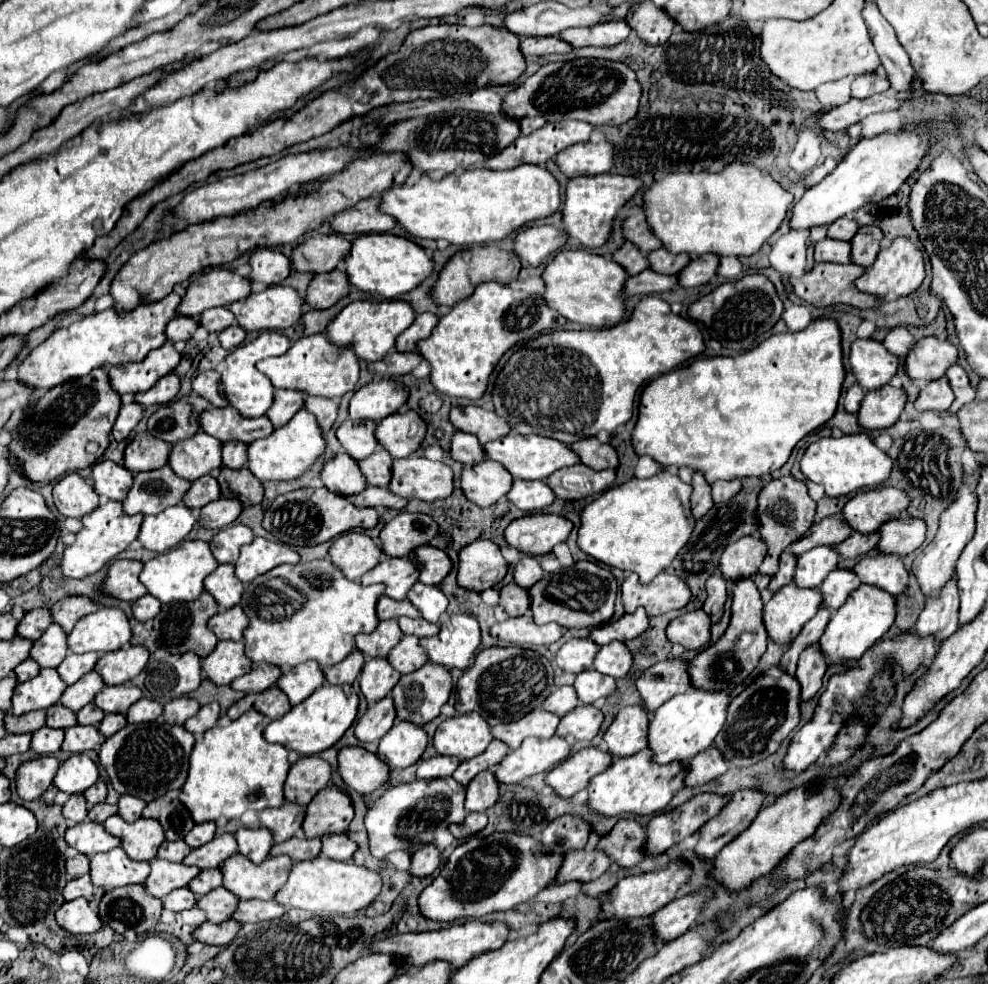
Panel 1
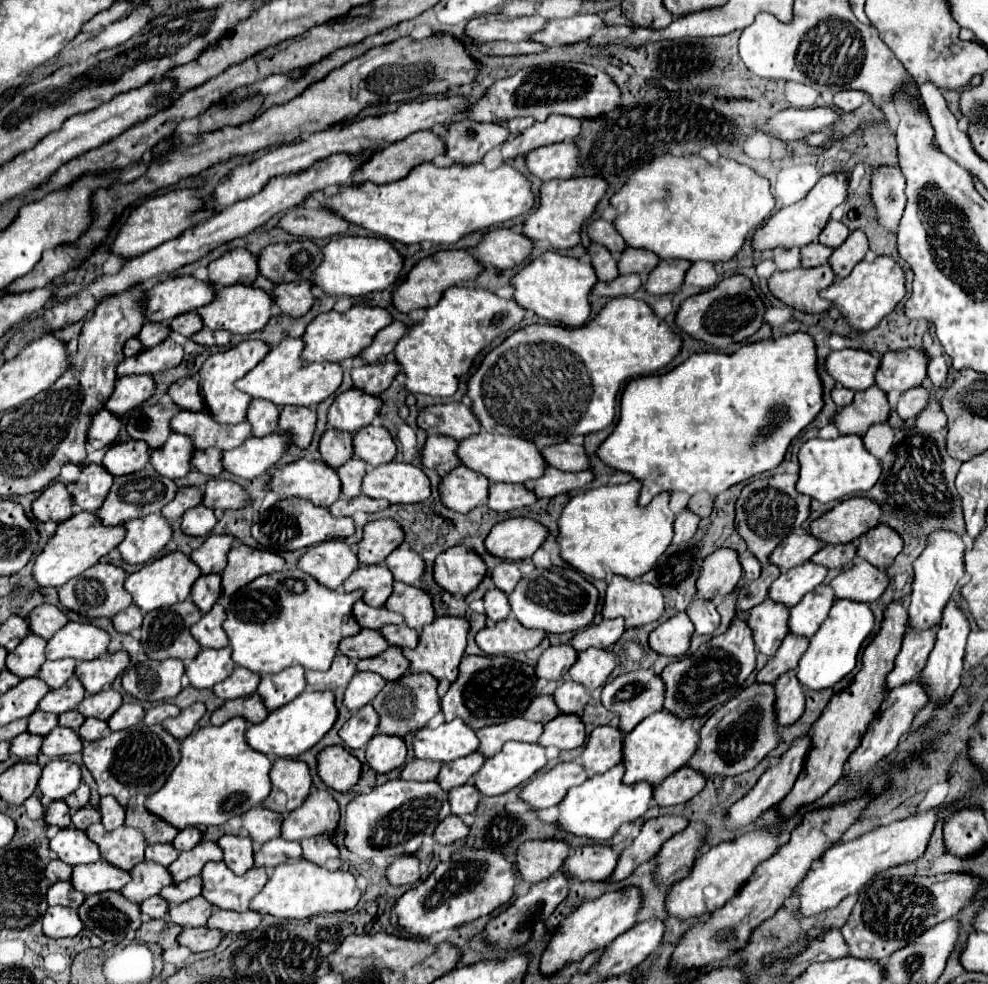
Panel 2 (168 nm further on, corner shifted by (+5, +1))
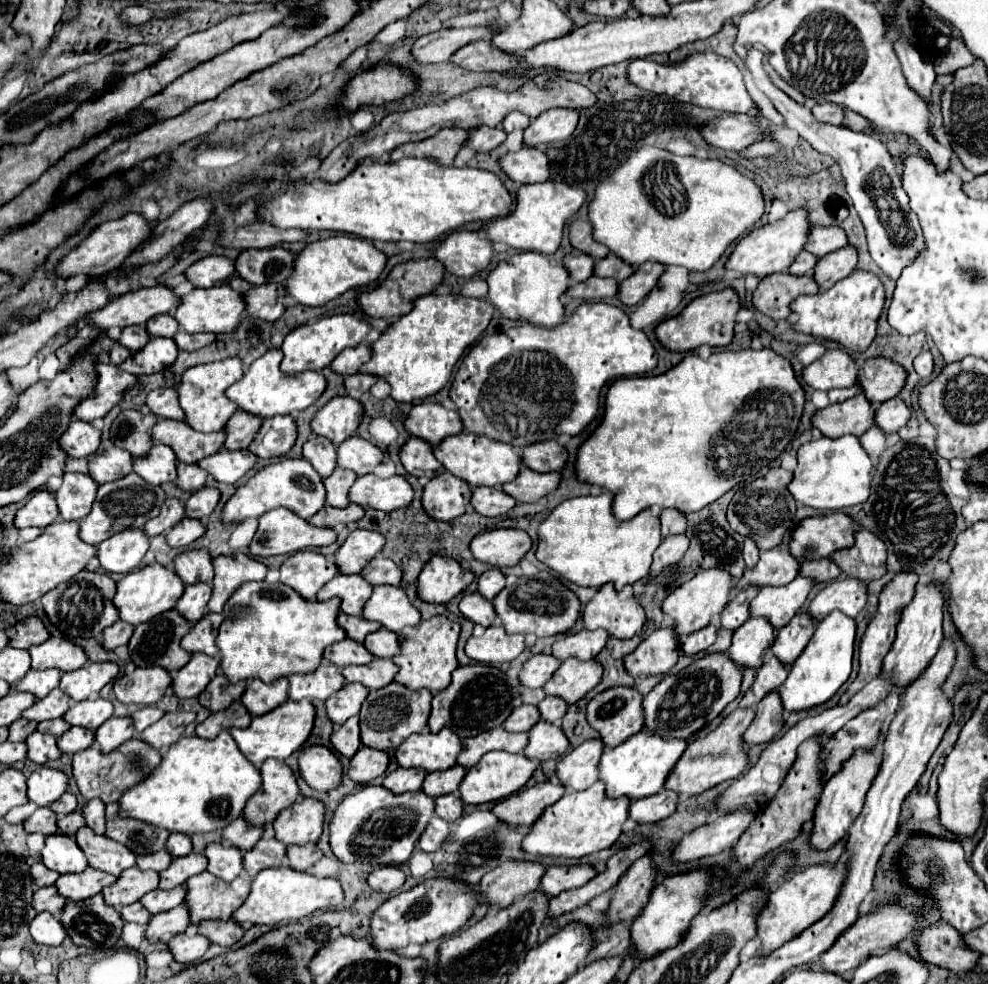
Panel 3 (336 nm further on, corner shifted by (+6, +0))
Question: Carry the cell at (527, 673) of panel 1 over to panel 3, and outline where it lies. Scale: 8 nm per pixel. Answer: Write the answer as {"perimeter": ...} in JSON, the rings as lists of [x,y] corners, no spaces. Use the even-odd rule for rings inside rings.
{"perimeter":[[[467,665],[467,667],[457,667],[453,671],[451,685],[443,689],[441,693],[433,695],[431,701],[431,713],[429,713],[429,731],[437,733],[443,727],[453,729],[461,739],[473,737],[485,729],[495,729],[501,727],[503,721],[511,715],[517,691],[511,687],[509,679],[505,673],[491,665]]]}

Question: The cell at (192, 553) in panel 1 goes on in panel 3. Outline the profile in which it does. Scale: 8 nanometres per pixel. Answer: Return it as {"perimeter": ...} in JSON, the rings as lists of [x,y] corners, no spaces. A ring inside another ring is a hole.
{"perimeter":[[[159,563],[153,565],[145,565],[141,569],[131,571],[129,575],[125,575],[121,581],[117,581],[117,591],[113,597],[113,605],[119,611],[119,619],[127,621],[129,625],[141,625],[153,617],[157,617],[159,613],[165,613],[169,609],[175,607],[177,599],[181,597],[185,585],[183,581],[175,575],[175,571],[165,569]]]}

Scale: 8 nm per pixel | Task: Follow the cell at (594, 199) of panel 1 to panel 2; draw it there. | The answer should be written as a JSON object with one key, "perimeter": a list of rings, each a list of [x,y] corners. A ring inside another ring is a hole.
{"perimeter":[[[578,176],[578,178],[570,178],[570,180],[550,180],[542,184],[542,194],[540,194],[540,208],[528,216],[528,220],[524,222],[524,234],[530,236],[532,240],[548,240],[554,248],[558,250],[566,250],[566,248],[574,248],[580,244],[580,228],[584,226],[584,222],[594,214],[596,204],[604,198],[604,194],[608,192],[610,184],[600,178],[600,176]]]}

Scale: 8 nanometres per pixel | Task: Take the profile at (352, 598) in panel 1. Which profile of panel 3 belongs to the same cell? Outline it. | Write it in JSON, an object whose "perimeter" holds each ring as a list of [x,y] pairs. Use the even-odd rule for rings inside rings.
{"perimeter":[[[243,583],[225,603],[233,617],[223,621],[217,635],[225,677],[233,683],[245,679],[269,683],[293,673],[311,673],[321,663],[325,647],[347,637],[335,621],[339,603],[339,599],[305,601],[283,583]]]}

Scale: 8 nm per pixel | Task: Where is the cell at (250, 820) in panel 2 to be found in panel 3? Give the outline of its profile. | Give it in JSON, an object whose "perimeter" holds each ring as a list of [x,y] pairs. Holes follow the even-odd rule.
{"perimeter":[[[239,817],[223,829],[223,841],[227,841],[229,845],[233,845],[245,853],[261,839],[261,833],[263,833],[263,827],[249,827],[245,823],[245,819]]]}

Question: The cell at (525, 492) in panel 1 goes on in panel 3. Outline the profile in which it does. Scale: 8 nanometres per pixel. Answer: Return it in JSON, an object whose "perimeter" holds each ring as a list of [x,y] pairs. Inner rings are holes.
{"perimeter":[[[501,487],[493,489],[471,489],[471,507],[483,517],[497,517],[515,507],[515,499],[509,497]]]}

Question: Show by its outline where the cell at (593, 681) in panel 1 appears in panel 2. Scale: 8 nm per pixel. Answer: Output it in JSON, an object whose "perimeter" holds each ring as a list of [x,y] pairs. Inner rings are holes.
{"perimeter":[[[564,680],[554,692],[554,700],[556,700],[556,706],[560,708],[560,712],[580,714],[584,710],[584,706],[588,704],[590,694],[586,688],[582,688],[582,684],[574,684],[572,680]]]}

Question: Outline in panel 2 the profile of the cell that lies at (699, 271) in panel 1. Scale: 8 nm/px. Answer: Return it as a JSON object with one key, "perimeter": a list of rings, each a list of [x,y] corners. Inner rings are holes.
{"perimeter":[[[662,260],[650,272],[650,276],[646,280],[646,290],[656,296],[676,292],[684,284],[688,268],[690,268],[690,262],[686,262],[686,260]]]}

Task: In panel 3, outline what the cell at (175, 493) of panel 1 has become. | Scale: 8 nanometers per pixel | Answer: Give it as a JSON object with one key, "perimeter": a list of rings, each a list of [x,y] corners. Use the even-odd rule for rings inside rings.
{"perimeter":[[[129,473],[127,477],[105,483],[97,489],[93,509],[91,509],[89,517],[85,517],[81,521],[79,537],[89,545],[99,545],[107,537],[111,537],[115,533],[121,533],[123,529],[143,527],[149,519],[157,517],[163,503],[165,503],[165,493],[159,485],[149,485],[149,483],[141,481],[141,477],[137,473]]]}

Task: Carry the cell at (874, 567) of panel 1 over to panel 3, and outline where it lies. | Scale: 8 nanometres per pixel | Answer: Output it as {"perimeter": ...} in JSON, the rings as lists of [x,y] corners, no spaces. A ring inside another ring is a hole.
{"perimeter":[[[839,579],[821,589],[809,605],[809,615],[813,623],[825,619],[831,611],[841,611],[847,617],[857,617],[857,613],[867,603],[867,585],[855,579]]]}

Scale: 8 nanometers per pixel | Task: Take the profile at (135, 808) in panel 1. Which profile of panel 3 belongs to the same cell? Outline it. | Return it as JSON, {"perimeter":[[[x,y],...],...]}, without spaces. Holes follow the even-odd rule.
{"perimeter":[[[97,799],[87,801],[83,807],[83,817],[87,827],[91,827],[95,833],[103,835],[105,833],[105,805]]]}

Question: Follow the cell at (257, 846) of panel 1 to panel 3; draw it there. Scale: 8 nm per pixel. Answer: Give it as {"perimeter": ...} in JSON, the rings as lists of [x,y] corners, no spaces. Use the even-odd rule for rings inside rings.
{"perimeter":[[[211,843],[205,849],[207,871],[223,881],[233,881],[243,871],[243,855],[237,847],[225,847],[223,843]]]}

